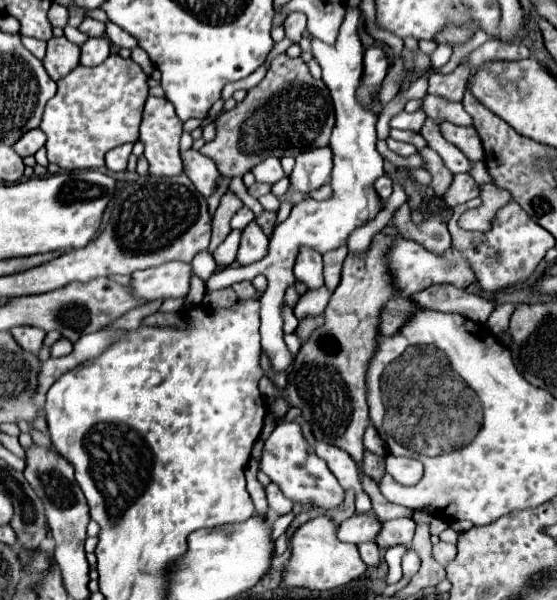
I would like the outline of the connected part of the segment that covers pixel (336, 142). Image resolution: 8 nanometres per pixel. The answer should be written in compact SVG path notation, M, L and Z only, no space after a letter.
M352 8L352 12L346 14L338 40L336 44L324 44L322 40L310 36L312 44L312 56L322 68L322 80L330 90L334 110L336 110L336 126L332 130L330 138L330 150L332 150L332 190L334 196L330 200L316 201L313 198L306 198L306 202L300 202L298 206L292 208L290 216L272 232L268 252L262 260L254 262L250 268L240 268L240 266L226 266L224 270L218 270L210 276L206 282L208 292L218 290L218 288L228 288L230 284L250 280L258 274L264 274L268 278L268 290L262 296L262 308L260 308L260 334L262 334L262 348L268 352L268 358L276 370L288 368L292 362L292 354L288 352L282 336L282 304L284 304L284 292L290 284L296 282L292 274L292 266L298 254L298 248L308 246L318 250L320 254L334 250L338 246L346 244L346 238L350 236L352 230L358 226L366 224L380 212L380 198L374 192L374 180L384 174L382 168L382 156L376 150L376 120L378 116L360 104L356 90L362 80L362 42L358 36L358 26L360 26L360 12Z

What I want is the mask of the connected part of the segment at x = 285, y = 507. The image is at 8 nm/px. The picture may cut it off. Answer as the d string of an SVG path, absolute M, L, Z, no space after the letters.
M270 482L266 486L266 494L268 494L268 506L270 506L270 510L274 510L278 514L286 514L286 512L292 510L294 502L282 494L282 490L278 488L278 484Z

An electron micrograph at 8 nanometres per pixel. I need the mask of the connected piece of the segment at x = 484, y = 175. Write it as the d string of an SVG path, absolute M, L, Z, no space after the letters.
M483 160L474 163L474 166L472 167L472 170L470 170L469 174L479 185L491 182L491 177L487 172L487 167Z

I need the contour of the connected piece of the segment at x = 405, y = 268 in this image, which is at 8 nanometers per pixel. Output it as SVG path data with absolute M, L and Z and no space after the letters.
M398 236L392 244L392 250L388 252L388 258L390 258L392 276L396 278L396 286L402 290L404 298L410 298L414 292L420 292L432 284L454 284L458 288L466 288L474 282L474 272L470 272L466 258L452 250L448 250L444 256L436 256L418 242Z

